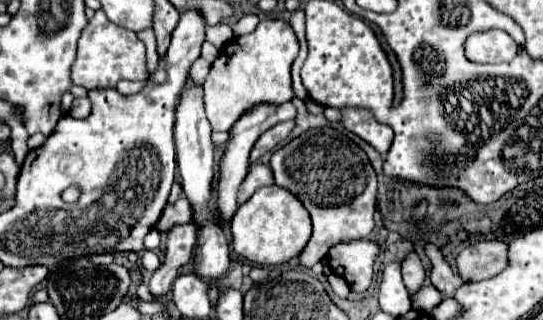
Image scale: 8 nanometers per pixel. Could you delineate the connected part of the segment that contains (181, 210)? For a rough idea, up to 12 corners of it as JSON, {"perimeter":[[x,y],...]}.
{"perimeter":[[186,197],[165,206],[156,223],[166,233],[178,223],[190,223],[192,207]]}

